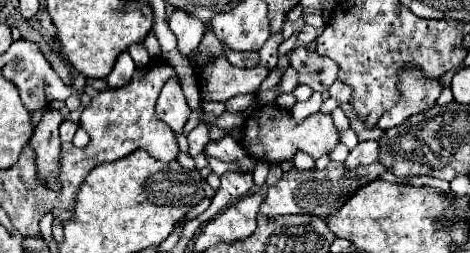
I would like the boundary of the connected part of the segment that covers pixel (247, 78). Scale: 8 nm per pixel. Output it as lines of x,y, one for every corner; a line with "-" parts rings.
225,57
209,63
201,77
201,99
203,101
227,101
241,93
255,93
261,81
269,75
265,67
237,69

